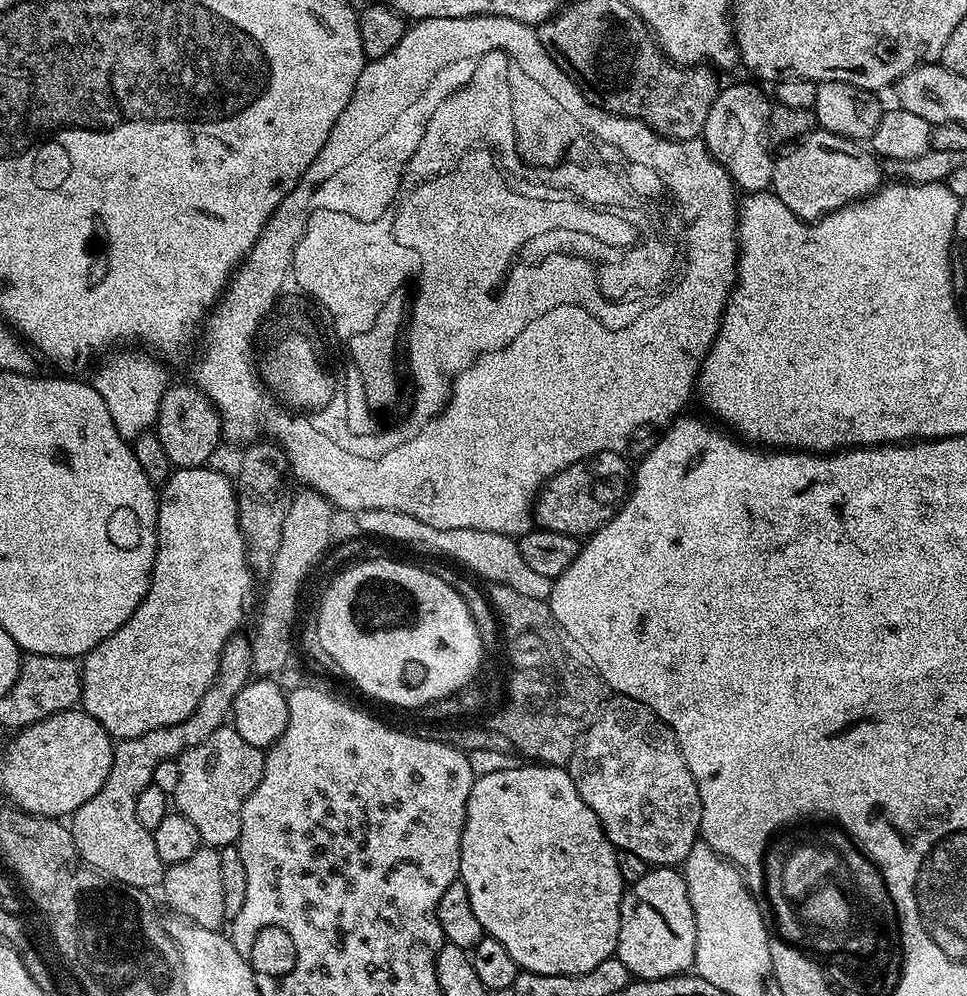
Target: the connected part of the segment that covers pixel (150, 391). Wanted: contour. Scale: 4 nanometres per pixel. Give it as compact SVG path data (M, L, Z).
M128 350L112 354L117 356L110 357L97 370L96 377L91 377L90 382L98 390L98 394L102 394L102 402L106 402L106 410L110 410L114 426L118 426L118 434L122 434L125 440L131 442L155 425L160 399L164 389L169 387L170 379L168 380L163 366L159 364L161 361L155 355L144 350L124 351Z

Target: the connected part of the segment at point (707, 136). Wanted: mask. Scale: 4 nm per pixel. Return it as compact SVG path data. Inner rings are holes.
M751 83L725 85L717 92L702 133L703 142L716 163L727 170L737 189L748 194L767 191L771 187L774 159L768 152L766 141L772 102L757 83Z

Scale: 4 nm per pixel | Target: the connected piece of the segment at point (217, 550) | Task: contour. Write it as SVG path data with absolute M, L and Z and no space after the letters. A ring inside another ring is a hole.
M212 466L202 468L177 468L169 476L167 482L159 489L158 503L156 505L156 561L152 567L152 581L148 587L146 598L130 614L130 618L110 638L98 642L89 652L82 657L82 667L80 670L80 704L83 711L90 715L107 730L108 735L117 741L138 738L142 734L150 734L150 730L158 730L162 726L174 726L190 714L194 714L194 706L202 702L202 694L214 682L218 662L222 654L222 646L232 636L241 631L240 623L244 620L244 611L252 604L252 580L254 573L252 567L248 565L248 549L244 547L244 536L240 533L240 523L238 522L238 510L236 509L236 489L233 481L228 480L220 472L215 472Z

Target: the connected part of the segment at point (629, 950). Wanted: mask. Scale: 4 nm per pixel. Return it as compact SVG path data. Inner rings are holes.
M672 866L653 867L638 882L627 885L620 899L620 925L618 926L618 946L615 959L628 968L633 977L641 980L679 976L689 971L696 962L696 923L694 910L690 906L690 894L686 890L683 875Z

